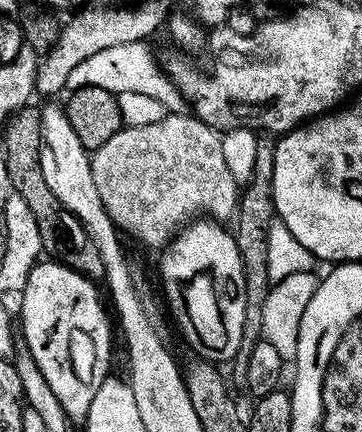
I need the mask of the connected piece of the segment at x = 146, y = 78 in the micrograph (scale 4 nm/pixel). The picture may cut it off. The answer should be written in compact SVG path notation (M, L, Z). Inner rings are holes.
M144 41L121 44L116 47L107 47L89 56L66 77L65 87L68 90L79 89L83 86L95 86L118 97L126 92L140 92L141 95L152 96L168 112L182 112L185 107L185 100L172 79L163 72L162 66L155 61L149 45Z

